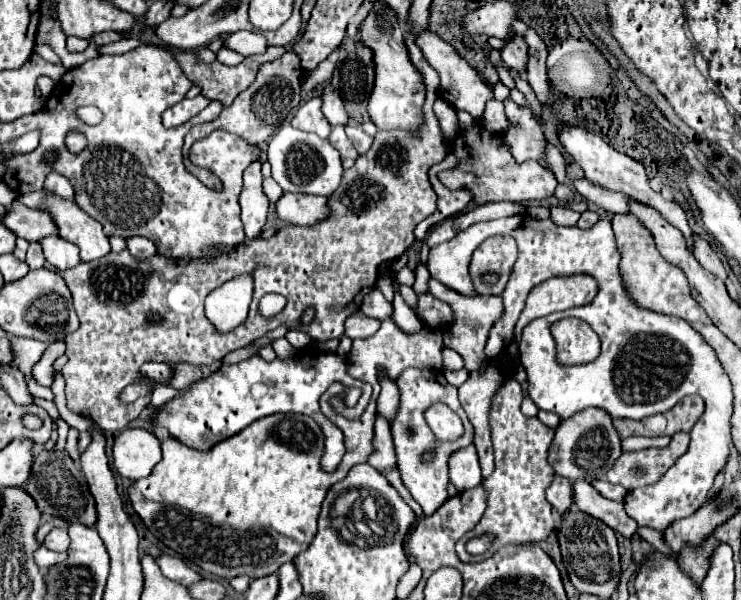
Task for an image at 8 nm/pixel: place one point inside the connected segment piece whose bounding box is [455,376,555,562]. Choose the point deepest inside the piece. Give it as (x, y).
(517, 512)

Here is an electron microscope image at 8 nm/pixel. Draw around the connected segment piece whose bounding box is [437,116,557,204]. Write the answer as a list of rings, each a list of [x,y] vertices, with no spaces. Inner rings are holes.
[[[483,116],[475,118],[473,126],[467,130],[459,130],[453,140],[447,142],[447,150],[459,156],[459,168],[451,168],[447,172],[439,172],[439,180],[447,184],[447,188],[467,188],[473,196],[473,204],[487,204],[487,202],[529,202],[541,200],[555,192],[557,178],[551,170],[541,166],[537,160],[529,160],[517,164],[511,158],[511,150],[507,148],[501,134],[491,132],[483,124]]]

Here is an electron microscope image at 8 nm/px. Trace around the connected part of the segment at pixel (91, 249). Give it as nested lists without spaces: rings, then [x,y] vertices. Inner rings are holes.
[[[41,188],[39,192],[21,194],[19,200],[21,200],[25,206],[33,208],[33,210],[47,212],[47,214],[55,220],[55,226],[59,228],[59,236],[65,238],[65,240],[69,240],[69,242],[73,242],[75,246],[79,246],[79,250],[81,250],[81,260],[83,260],[83,262],[97,260],[97,258],[105,256],[105,254],[111,250],[109,240],[107,240],[107,236],[103,234],[101,224],[99,224],[97,220],[93,220],[91,216],[87,216],[79,206],[75,206],[73,200],[63,200],[63,198],[59,198],[59,196],[53,196],[53,194],[47,192],[45,188]]]

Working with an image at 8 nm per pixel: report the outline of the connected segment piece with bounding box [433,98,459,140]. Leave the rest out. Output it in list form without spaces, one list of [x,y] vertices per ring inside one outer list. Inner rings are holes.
[[[437,98],[433,110],[435,110],[435,116],[439,118],[439,122],[443,124],[443,136],[445,136],[445,140],[451,138],[451,130],[459,128],[457,118],[455,118],[455,108],[451,108],[443,98]]]

